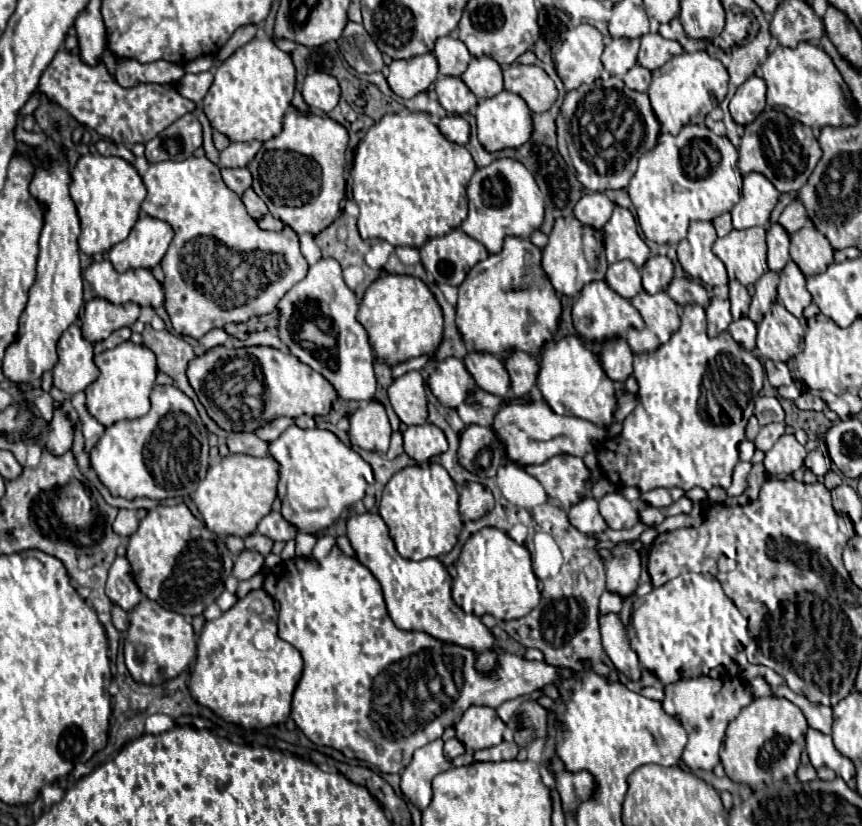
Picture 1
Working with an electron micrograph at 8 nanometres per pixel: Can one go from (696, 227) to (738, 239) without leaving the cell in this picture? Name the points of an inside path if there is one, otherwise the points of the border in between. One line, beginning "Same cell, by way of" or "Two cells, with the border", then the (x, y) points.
Two cells, with the border (718, 237), (712, 249), (715, 256), (725, 265), (730, 281)

